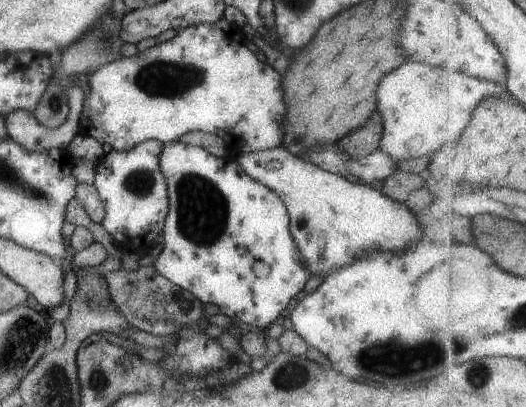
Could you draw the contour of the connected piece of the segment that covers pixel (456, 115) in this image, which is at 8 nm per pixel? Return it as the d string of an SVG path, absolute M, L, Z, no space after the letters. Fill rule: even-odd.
M406 62L380 81L376 92L377 110L383 118L379 149L393 159L410 159L436 152L442 144L460 142L470 126L478 104L494 94L508 94L500 84L472 78L462 72L448 72L416 62Z

